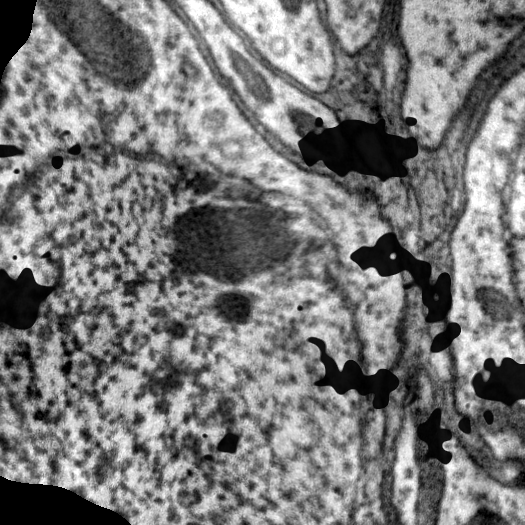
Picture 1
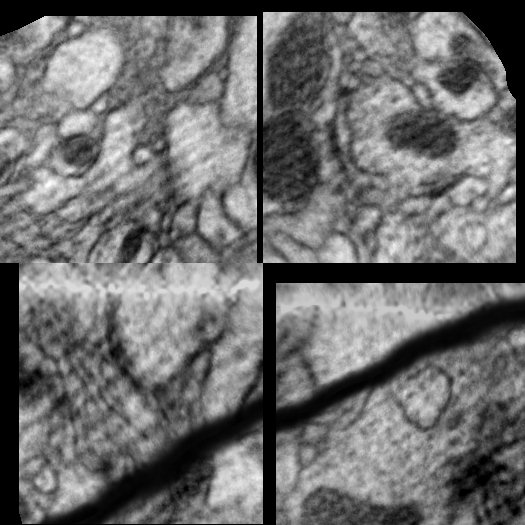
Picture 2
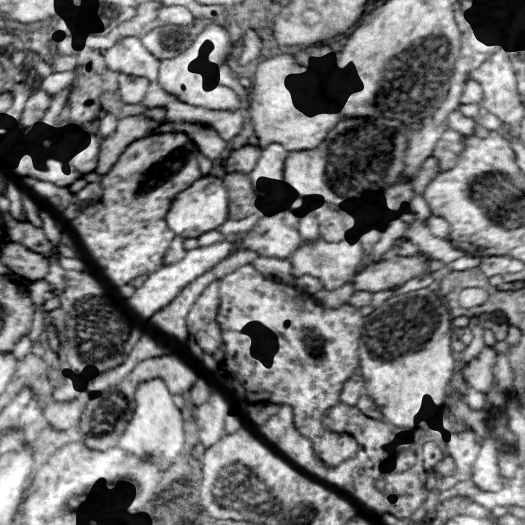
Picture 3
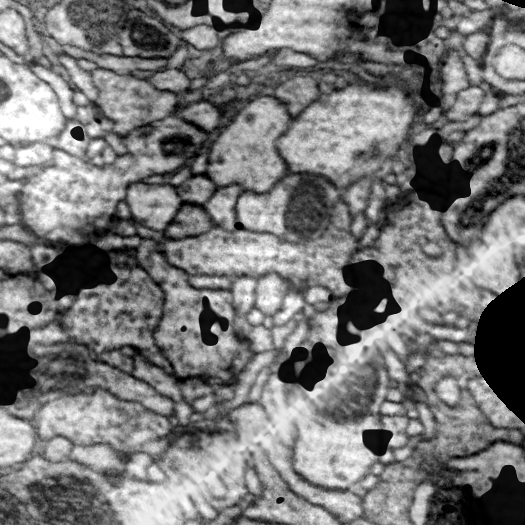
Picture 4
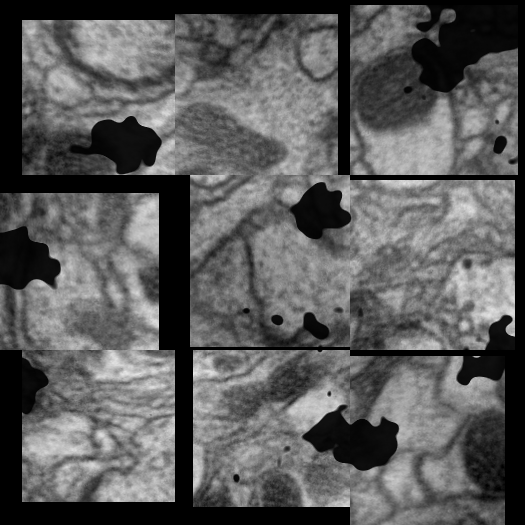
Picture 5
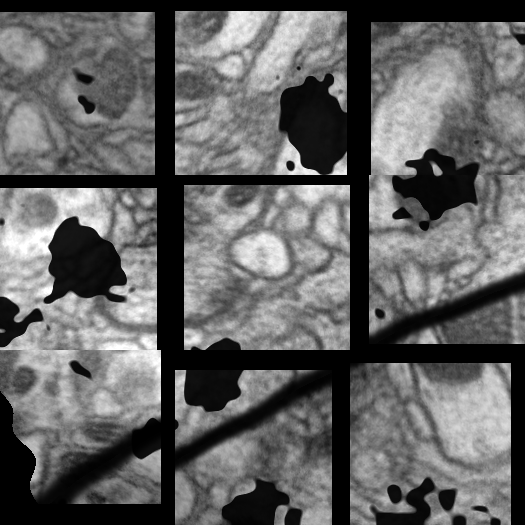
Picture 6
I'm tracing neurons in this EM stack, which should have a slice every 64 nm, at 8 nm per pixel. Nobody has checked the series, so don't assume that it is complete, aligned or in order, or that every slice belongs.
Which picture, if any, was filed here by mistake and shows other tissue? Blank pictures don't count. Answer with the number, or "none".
1

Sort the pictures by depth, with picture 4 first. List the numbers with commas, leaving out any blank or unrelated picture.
4, 6, 5, 2, 3

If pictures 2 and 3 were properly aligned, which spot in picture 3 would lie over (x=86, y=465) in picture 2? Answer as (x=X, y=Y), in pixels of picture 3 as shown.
(x=9, y=274)

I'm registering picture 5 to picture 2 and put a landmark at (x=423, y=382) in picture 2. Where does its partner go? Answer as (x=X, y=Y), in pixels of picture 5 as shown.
(x=324, y=38)

